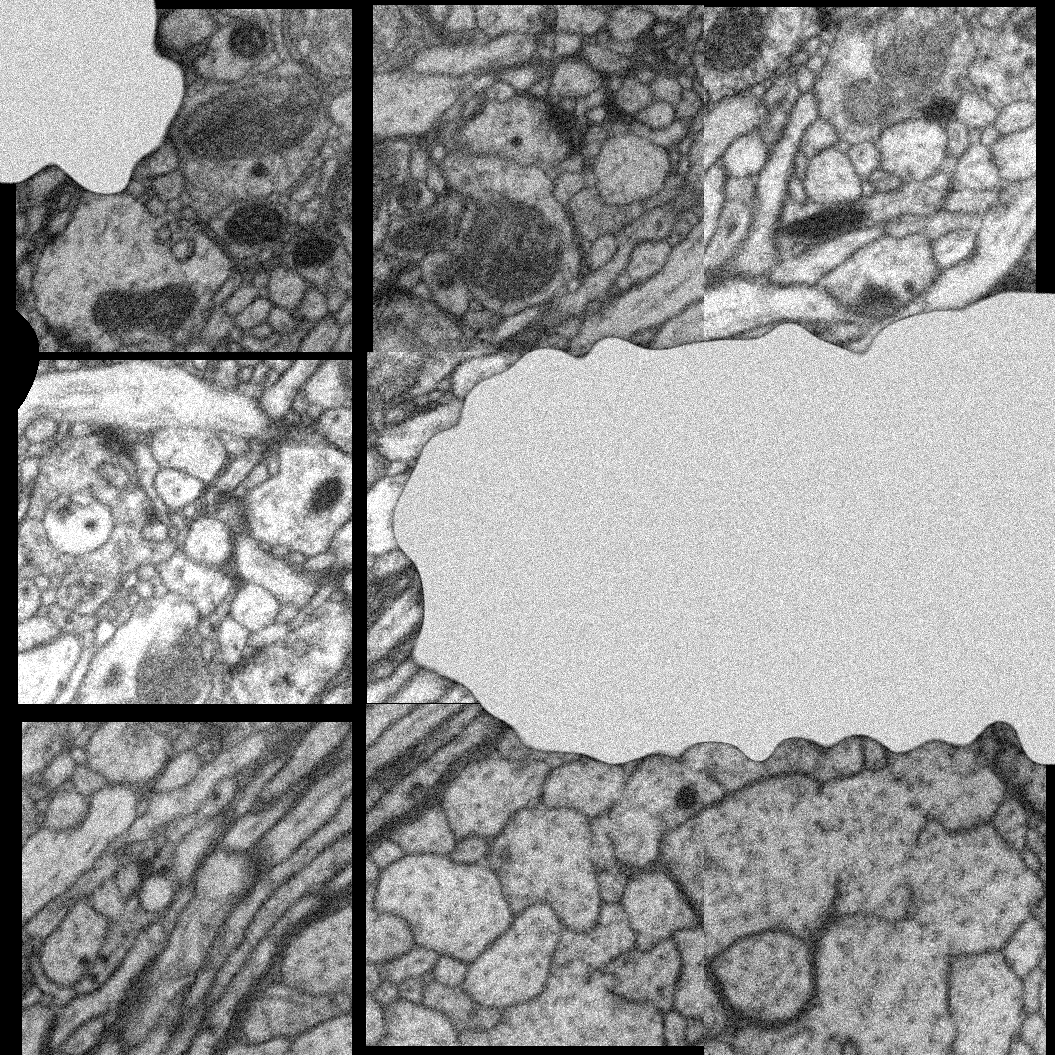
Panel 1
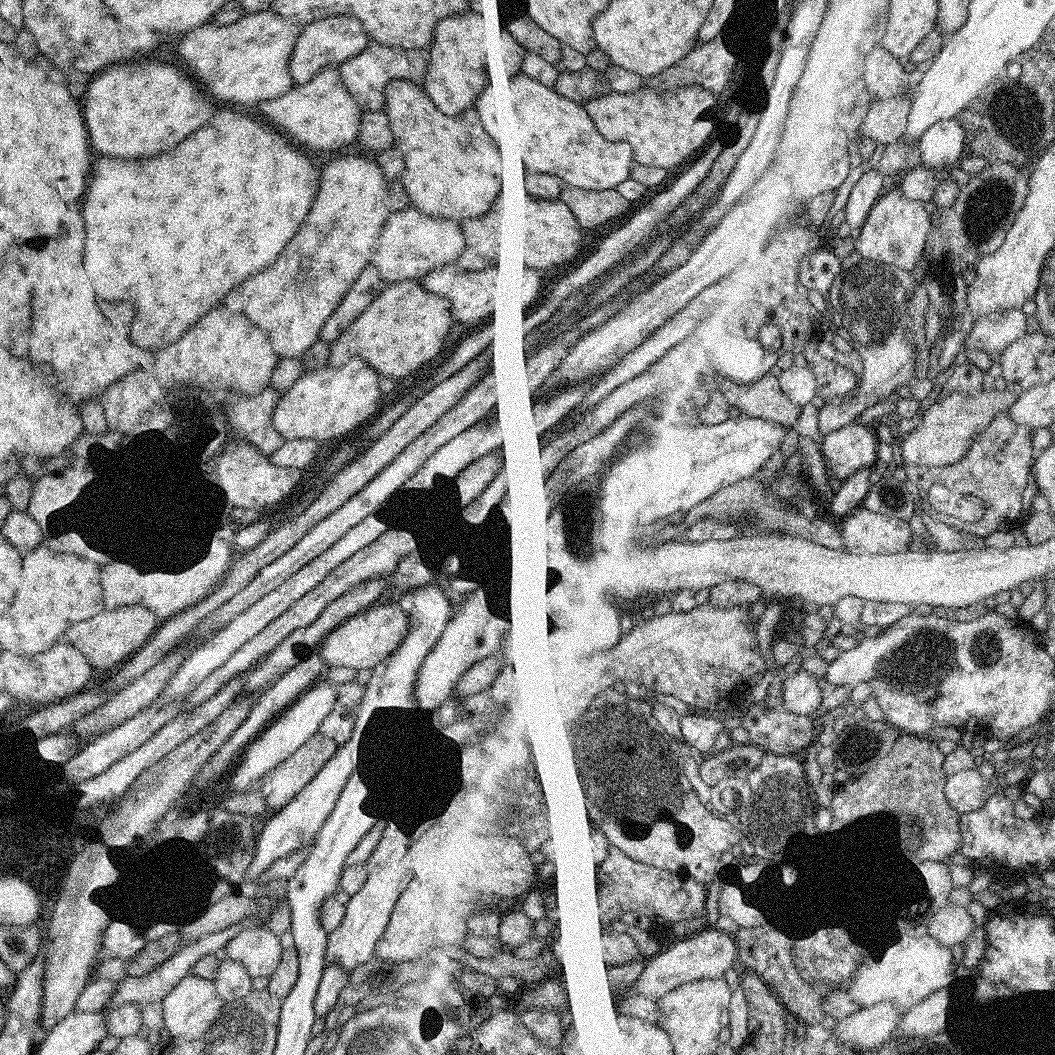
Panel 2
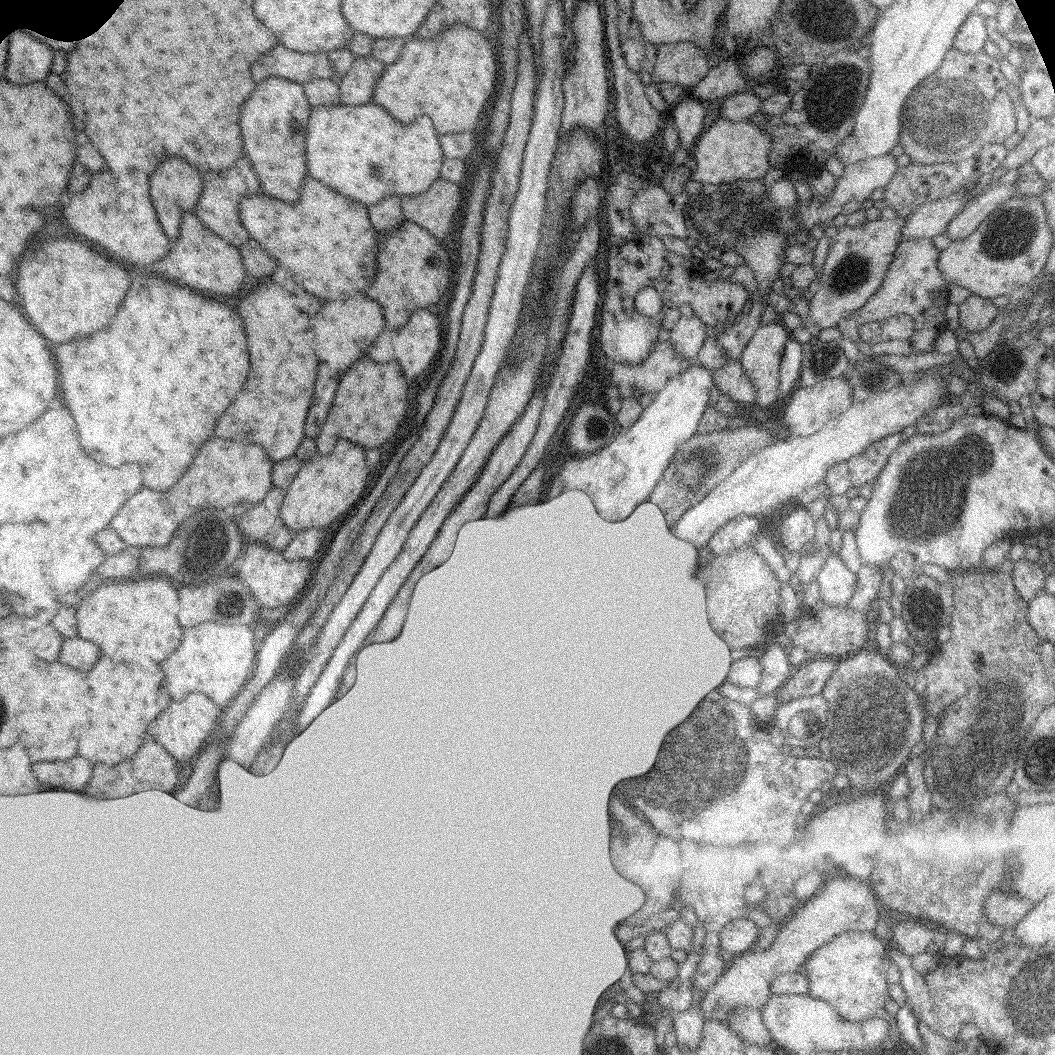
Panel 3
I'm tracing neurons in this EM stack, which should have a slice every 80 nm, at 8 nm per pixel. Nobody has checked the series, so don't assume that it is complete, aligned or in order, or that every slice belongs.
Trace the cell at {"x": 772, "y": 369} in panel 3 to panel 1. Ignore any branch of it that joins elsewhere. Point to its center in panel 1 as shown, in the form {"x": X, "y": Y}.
{"x": 208, "y": 540}

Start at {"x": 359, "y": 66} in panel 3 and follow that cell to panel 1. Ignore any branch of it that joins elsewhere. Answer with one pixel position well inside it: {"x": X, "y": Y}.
{"x": 419, "y": 959}

